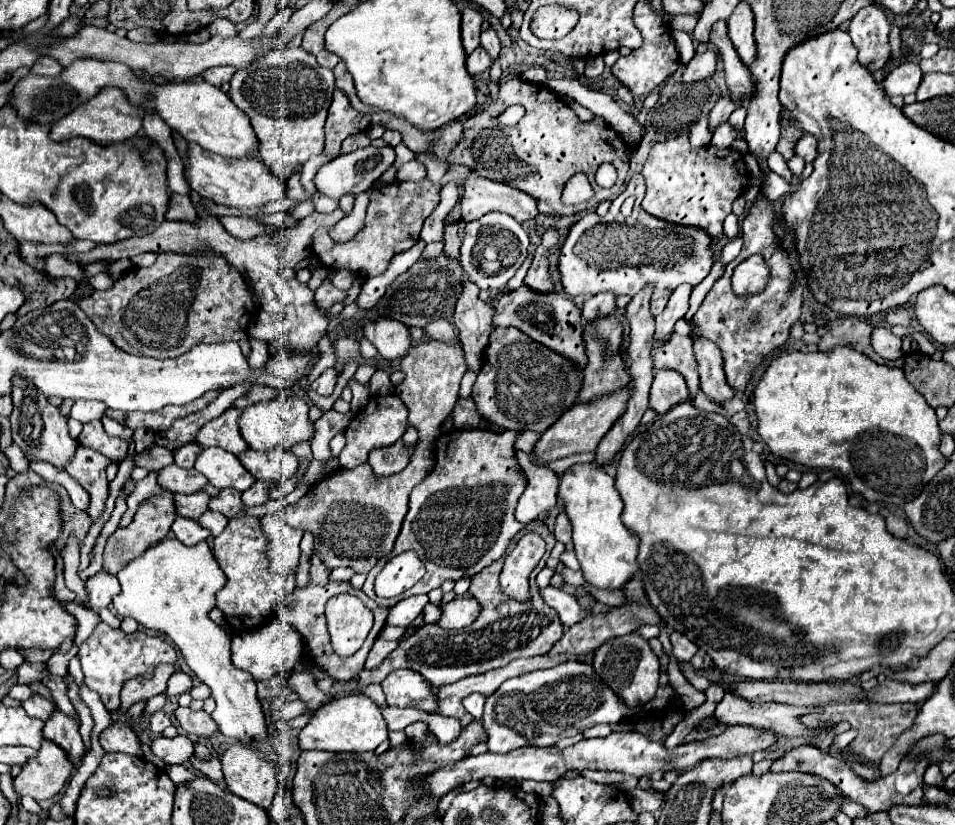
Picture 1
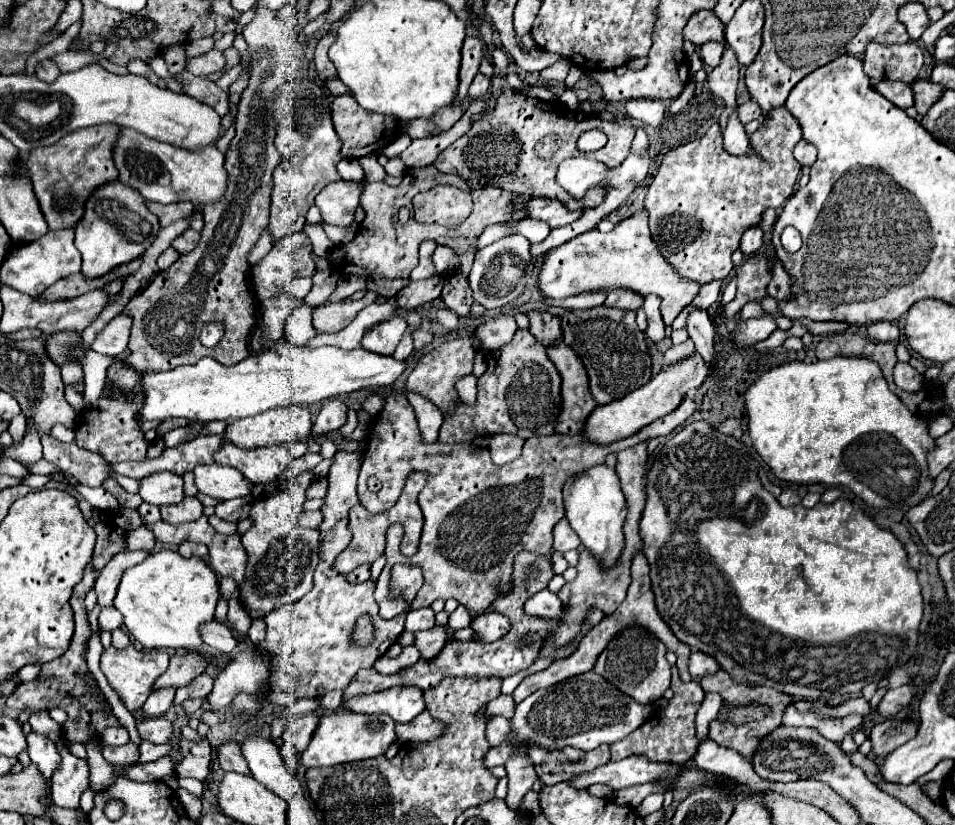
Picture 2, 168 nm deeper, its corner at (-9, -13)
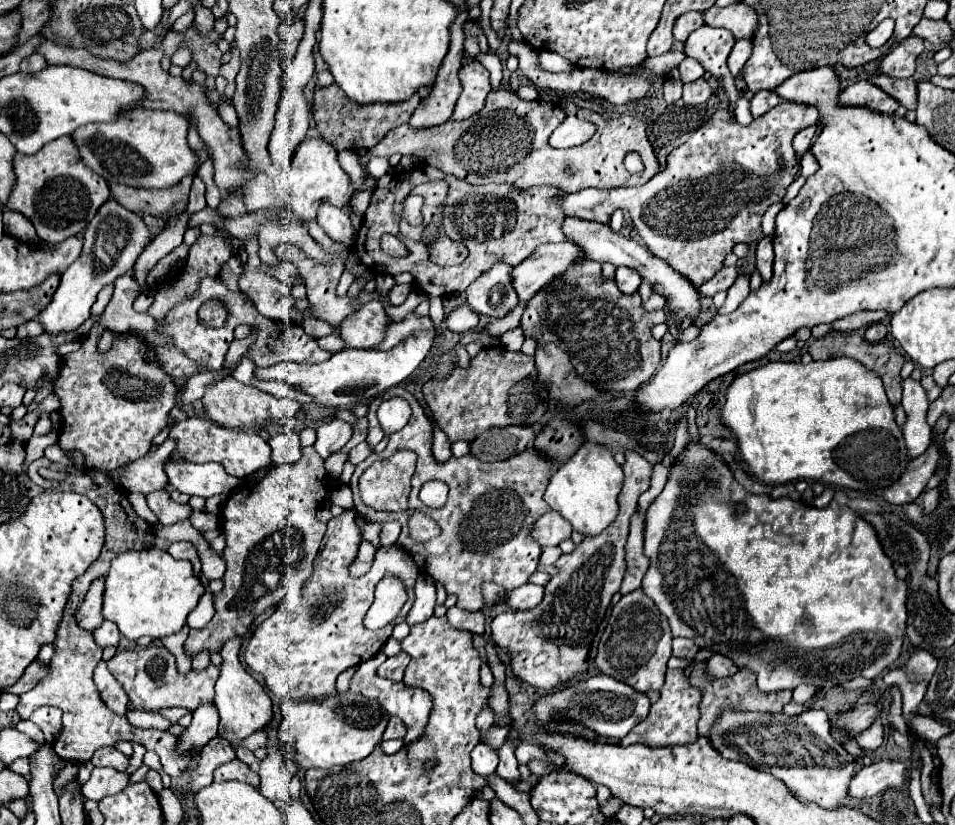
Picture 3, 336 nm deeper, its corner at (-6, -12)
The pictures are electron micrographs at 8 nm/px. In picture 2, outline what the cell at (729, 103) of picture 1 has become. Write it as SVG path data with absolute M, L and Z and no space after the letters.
M749 100L749 102L745 102L745 104L739 104L739 106L737 106L737 112L739 112L739 120L741 120L743 124L761 118L761 108L759 108L753 100Z

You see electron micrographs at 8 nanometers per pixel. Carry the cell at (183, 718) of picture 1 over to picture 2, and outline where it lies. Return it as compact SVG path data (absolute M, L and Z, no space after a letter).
M225 740L217 746L217 758L219 758L219 764L225 772L229 770L235 770L239 774L249 774L249 768L247 768L247 762L245 758L241 756L241 750L239 750L239 744L233 742L233 740Z

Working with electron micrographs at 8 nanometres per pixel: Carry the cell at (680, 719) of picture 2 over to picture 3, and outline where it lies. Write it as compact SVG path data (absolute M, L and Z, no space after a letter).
M667 669L666 683L660 689L660 699L650 707L650 715L638 723L630 735L620 739L622 745L634 745L634 743L644 743L650 747L664 747L664 745L688 745L698 739L696 723L700 719L698 703L702 699L700 689L690 685L686 673L682 669Z

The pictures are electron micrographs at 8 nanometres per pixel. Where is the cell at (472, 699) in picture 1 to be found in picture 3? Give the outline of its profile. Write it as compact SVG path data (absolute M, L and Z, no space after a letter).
M506 739L500 749L500 765L496 769L496 775L506 779L510 785L516 785L522 781L520 771L518 771L518 761L514 757L514 749L516 749L516 745L510 739Z

